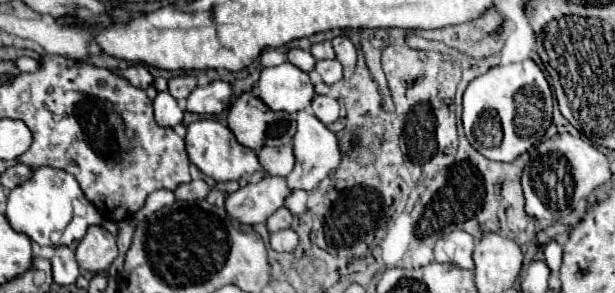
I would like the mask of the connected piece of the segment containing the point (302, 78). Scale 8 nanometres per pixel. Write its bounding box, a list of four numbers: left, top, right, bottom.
[257,62,315,112]

